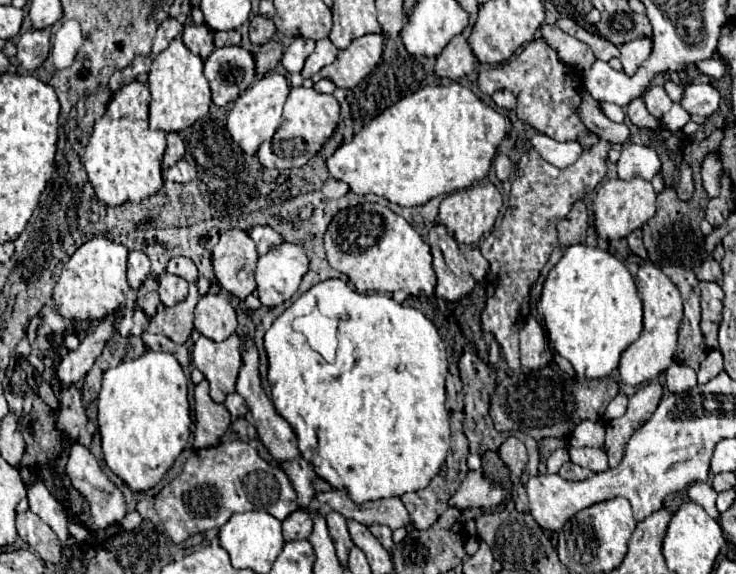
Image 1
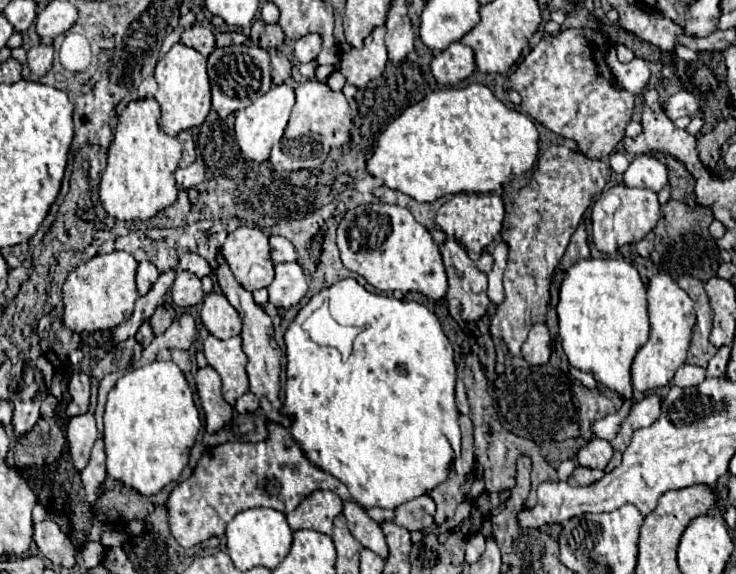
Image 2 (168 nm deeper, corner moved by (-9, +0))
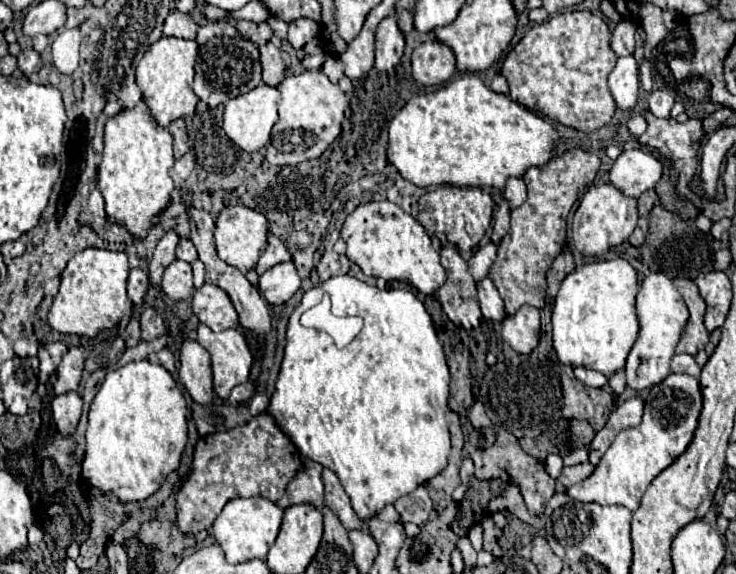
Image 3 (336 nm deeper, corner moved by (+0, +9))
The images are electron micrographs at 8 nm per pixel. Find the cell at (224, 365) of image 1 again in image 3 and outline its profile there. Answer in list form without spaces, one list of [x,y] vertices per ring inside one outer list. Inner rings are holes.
[[[206,324],[198,326],[198,344],[210,352],[214,372],[214,392],[228,398],[230,390],[250,380],[252,352],[238,330],[212,332]]]

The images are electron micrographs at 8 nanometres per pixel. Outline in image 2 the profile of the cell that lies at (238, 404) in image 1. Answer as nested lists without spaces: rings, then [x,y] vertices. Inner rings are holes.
[[[245,393],[245,395],[241,395],[241,397],[237,399],[235,409],[237,409],[239,413],[251,413],[251,411],[259,409],[259,399],[257,399],[255,395],[251,395],[251,393]]]

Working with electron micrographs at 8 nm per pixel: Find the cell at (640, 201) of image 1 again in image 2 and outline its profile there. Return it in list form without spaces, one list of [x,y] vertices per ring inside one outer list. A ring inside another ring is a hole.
[[[615,185],[609,191],[605,191],[593,205],[591,211],[591,239],[595,247],[601,253],[615,253],[625,243],[637,243],[641,241],[659,221],[659,201],[657,193],[649,189],[631,189],[625,185]],[[615,197],[619,199],[619,205],[615,206]]]

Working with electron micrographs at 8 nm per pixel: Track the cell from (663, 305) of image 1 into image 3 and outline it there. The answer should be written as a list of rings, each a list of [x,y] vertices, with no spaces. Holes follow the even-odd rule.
[[[652,272],[640,284],[640,292],[636,296],[636,314],[640,320],[640,334],[626,360],[626,380],[630,388],[644,390],[662,382],[662,378],[670,374],[670,360],[688,322],[688,308],[672,280],[662,272]]]

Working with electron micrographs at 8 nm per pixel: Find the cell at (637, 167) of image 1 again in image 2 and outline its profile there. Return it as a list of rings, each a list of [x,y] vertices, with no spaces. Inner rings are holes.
[[[637,155],[625,171],[623,183],[627,187],[643,187],[659,193],[667,185],[667,167],[653,155]]]

